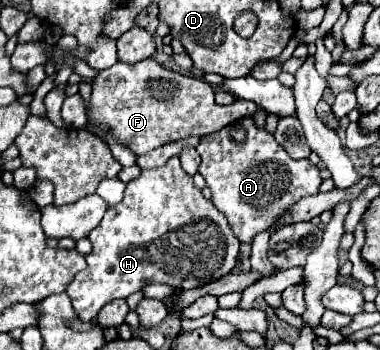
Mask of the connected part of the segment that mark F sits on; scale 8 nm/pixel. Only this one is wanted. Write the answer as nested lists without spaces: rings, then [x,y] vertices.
[[[152,58],[136,64],[116,62],[112,68],[102,70],[92,84],[88,108],[90,120],[110,126],[114,138],[128,146],[134,154],[144,154],[152,148],[188,136],[212,134],[244,116],[252,118],[256,112],[258,106],[246,100],[234,100],[230,106],[218,106],[210,84],[200,78],[168,70]]]

